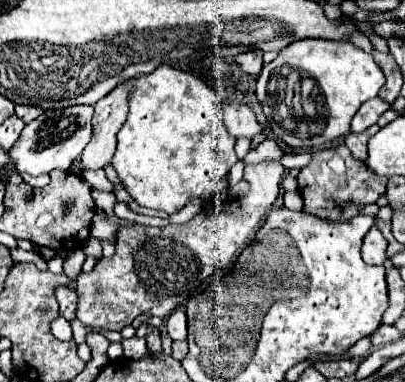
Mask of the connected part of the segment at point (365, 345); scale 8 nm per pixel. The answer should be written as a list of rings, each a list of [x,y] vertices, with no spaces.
[[[364,337],[364,339],[360,339],[350,351],[346,351],[346,355],[350,355],[350,357],[356,359],[356,361],[360,361],[368,351],[370,351],[370,337]]]

